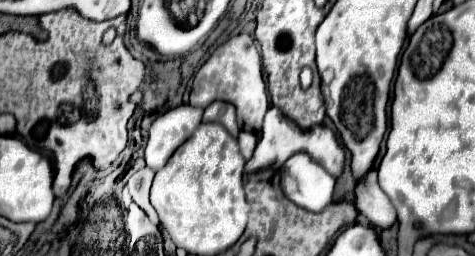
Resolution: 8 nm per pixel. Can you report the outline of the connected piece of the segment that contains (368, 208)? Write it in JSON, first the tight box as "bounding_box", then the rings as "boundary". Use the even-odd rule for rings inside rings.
{"bounding_box":[355,172,397,228],"boundary":[[[369,172],[355,186],[355,208],[363,214],[375,228],[389,228],[397,216],[393,204],[381,192],[377,184],[377,174]]]}

